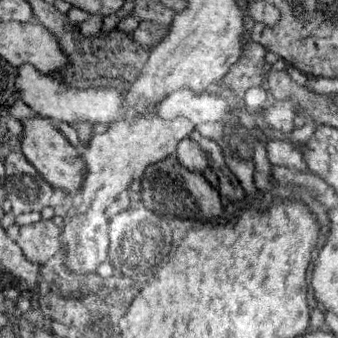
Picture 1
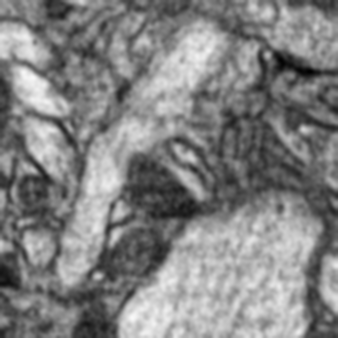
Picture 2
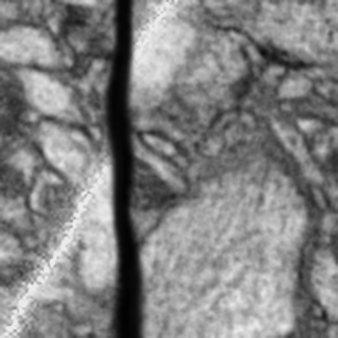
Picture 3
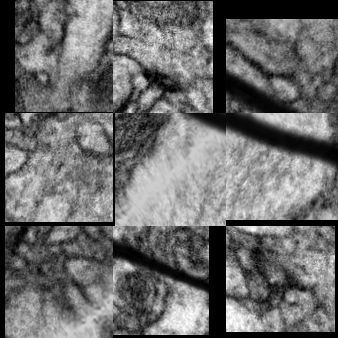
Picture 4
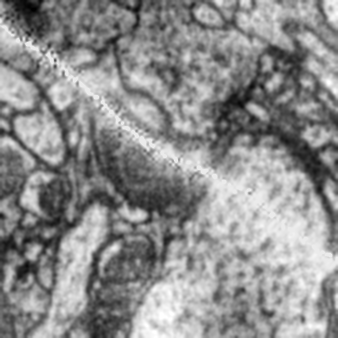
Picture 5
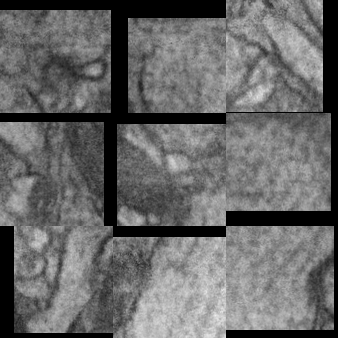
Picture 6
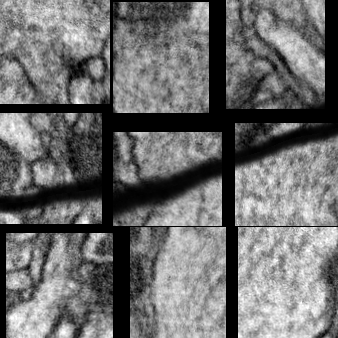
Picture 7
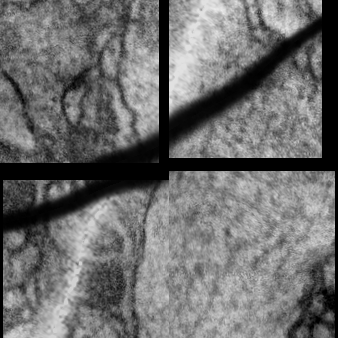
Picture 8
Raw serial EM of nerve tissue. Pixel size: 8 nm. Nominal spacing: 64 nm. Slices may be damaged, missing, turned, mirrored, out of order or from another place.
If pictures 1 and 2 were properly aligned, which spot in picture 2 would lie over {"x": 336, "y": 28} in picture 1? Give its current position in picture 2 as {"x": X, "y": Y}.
{"x": 332, "y": 22}

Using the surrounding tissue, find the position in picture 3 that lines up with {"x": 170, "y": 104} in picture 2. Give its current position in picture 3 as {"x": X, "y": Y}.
{"x": 145, "y": 97}

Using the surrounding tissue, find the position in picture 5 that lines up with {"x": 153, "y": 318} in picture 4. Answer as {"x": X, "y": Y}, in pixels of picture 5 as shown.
{"x": 67, "y": 224}

